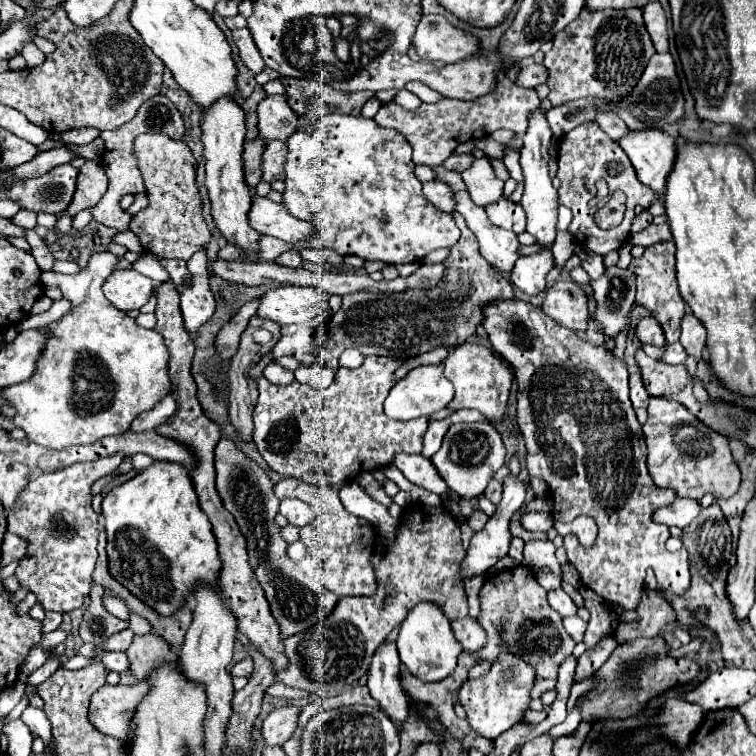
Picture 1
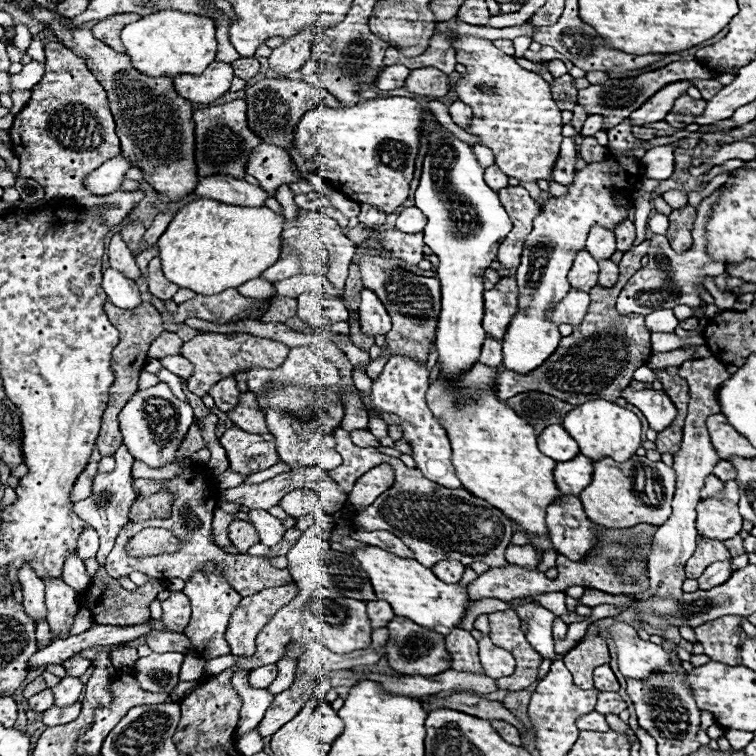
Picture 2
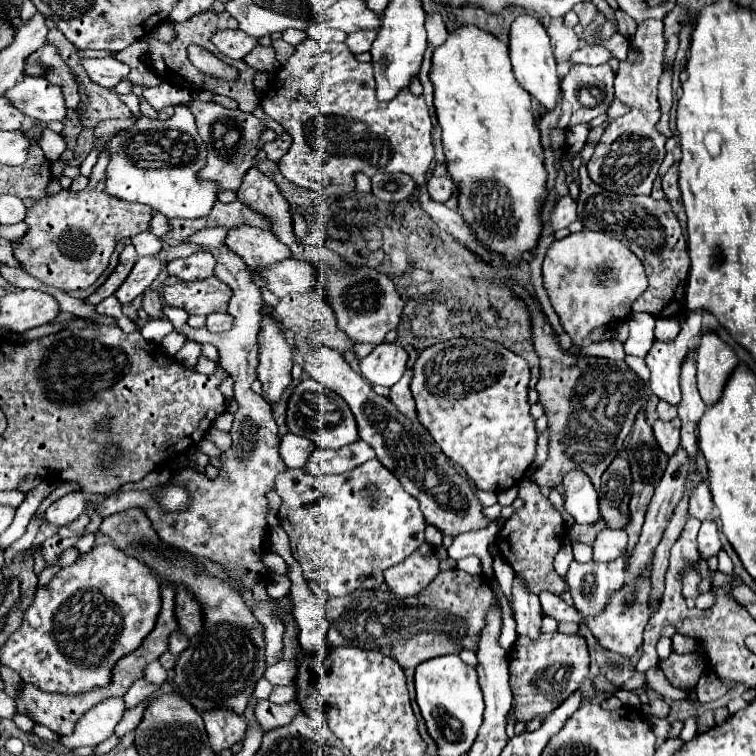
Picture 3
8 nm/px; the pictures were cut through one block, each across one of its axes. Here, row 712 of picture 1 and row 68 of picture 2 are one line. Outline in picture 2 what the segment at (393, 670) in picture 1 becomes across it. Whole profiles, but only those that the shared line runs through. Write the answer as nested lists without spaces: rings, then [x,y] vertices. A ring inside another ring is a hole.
[[[396,64],[396,66],[386,66],[384,68],[384,72],[380,72],[380,76],[378,76],[378,80],[376,80],[376,86],[380,88],[380,90],[396,90],[396,88],[402,88],[404,86],[404,82],[406,82],[406,78],[408,78],[408,74],[410,74],[410,68],[404,68],[404,66],[400,66],[400,64]]]

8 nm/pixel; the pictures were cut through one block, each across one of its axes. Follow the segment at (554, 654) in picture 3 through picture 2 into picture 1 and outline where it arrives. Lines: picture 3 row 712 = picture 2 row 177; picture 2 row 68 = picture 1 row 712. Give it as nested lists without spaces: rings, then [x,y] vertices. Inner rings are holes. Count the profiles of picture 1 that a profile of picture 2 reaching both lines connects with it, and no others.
[[[500,648],[500,654],[492,662],[486,676],[478,680],[468,680],[462,684],[458,692],[458,702],[468,714],[468,724],[482,734],[484,738],[496,740],[502,732],[510,730],[512,726],[526,722],[524,712],[530,704],[530,690],[536,682],[536,670],[534,666],[526,664],[520,656],[512,654],[508,648]]]

